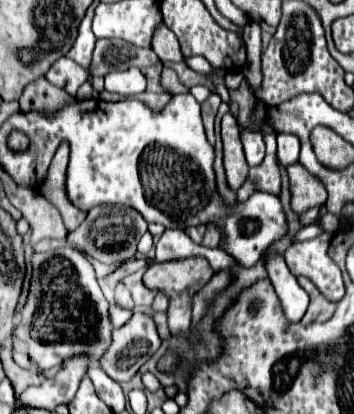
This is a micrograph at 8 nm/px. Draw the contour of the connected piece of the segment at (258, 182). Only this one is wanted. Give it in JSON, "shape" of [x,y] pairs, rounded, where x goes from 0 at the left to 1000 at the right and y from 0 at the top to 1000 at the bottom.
{"shape":[[[751,326],[751,379],[729,403],[706,408],[695,442],[672,457],[672,486],[695,486],[723,461],[791,466],[791,403],[780,394],[780,326]]]}

